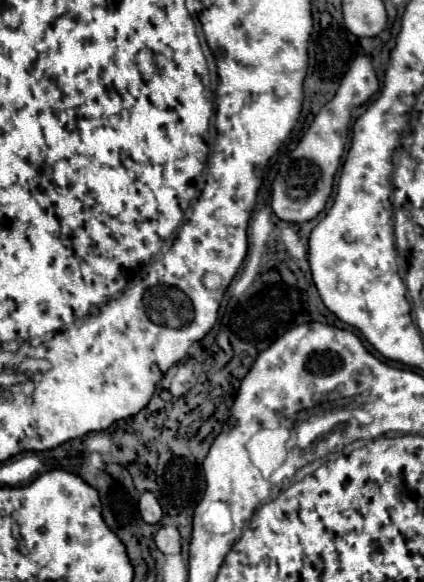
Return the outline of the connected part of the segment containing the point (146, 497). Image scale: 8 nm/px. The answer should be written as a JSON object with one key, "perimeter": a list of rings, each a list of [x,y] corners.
{"perimeter":[[[144,492],[140,496],[138,510],[140,510],[144,522],[148,522],[148,524],[158,524],[162,520],[162,514],[164,514],[160,504],[158,504],[158,500],[156,500],[156,496],[152,492]]]}

